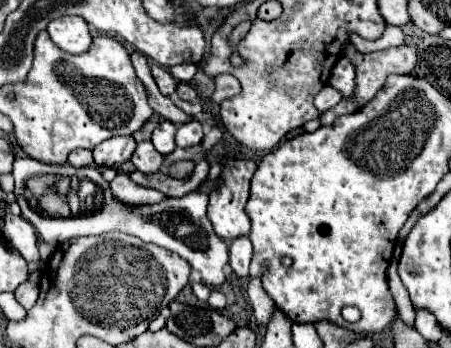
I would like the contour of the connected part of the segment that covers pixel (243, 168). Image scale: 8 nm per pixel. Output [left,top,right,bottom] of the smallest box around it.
[207,157,257,241]

